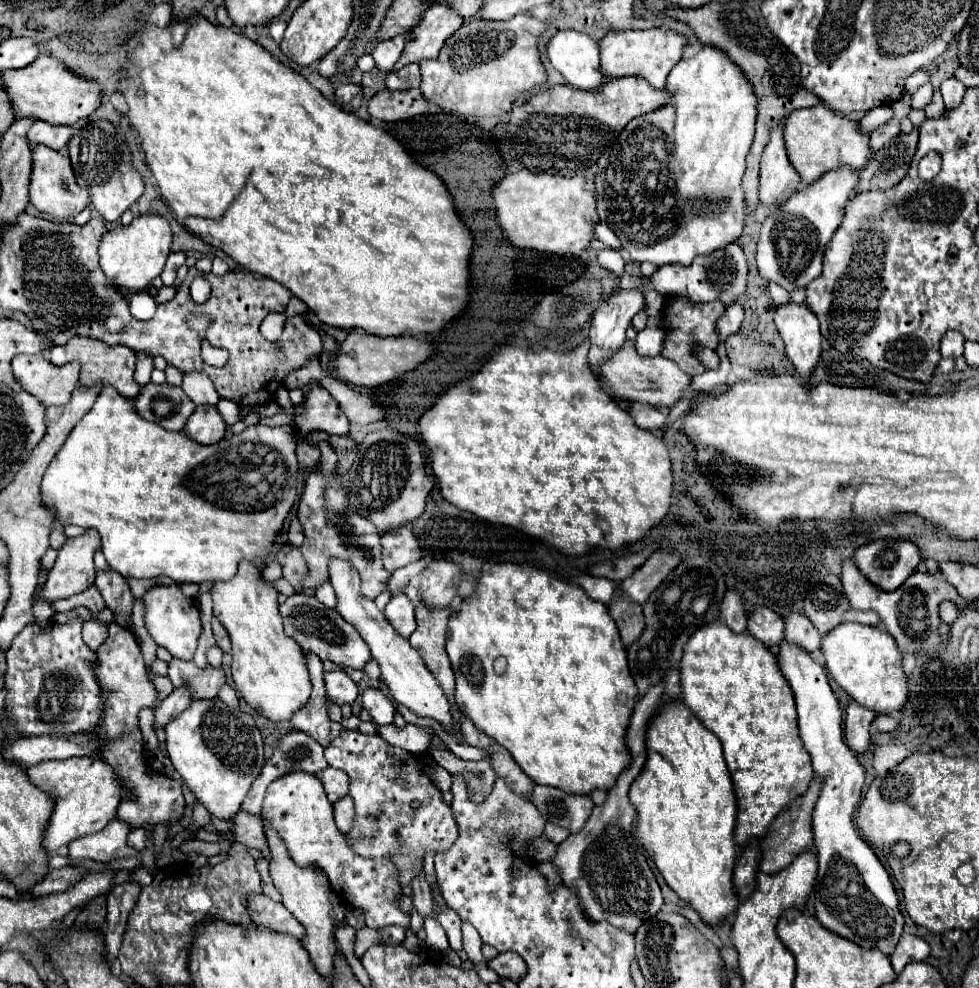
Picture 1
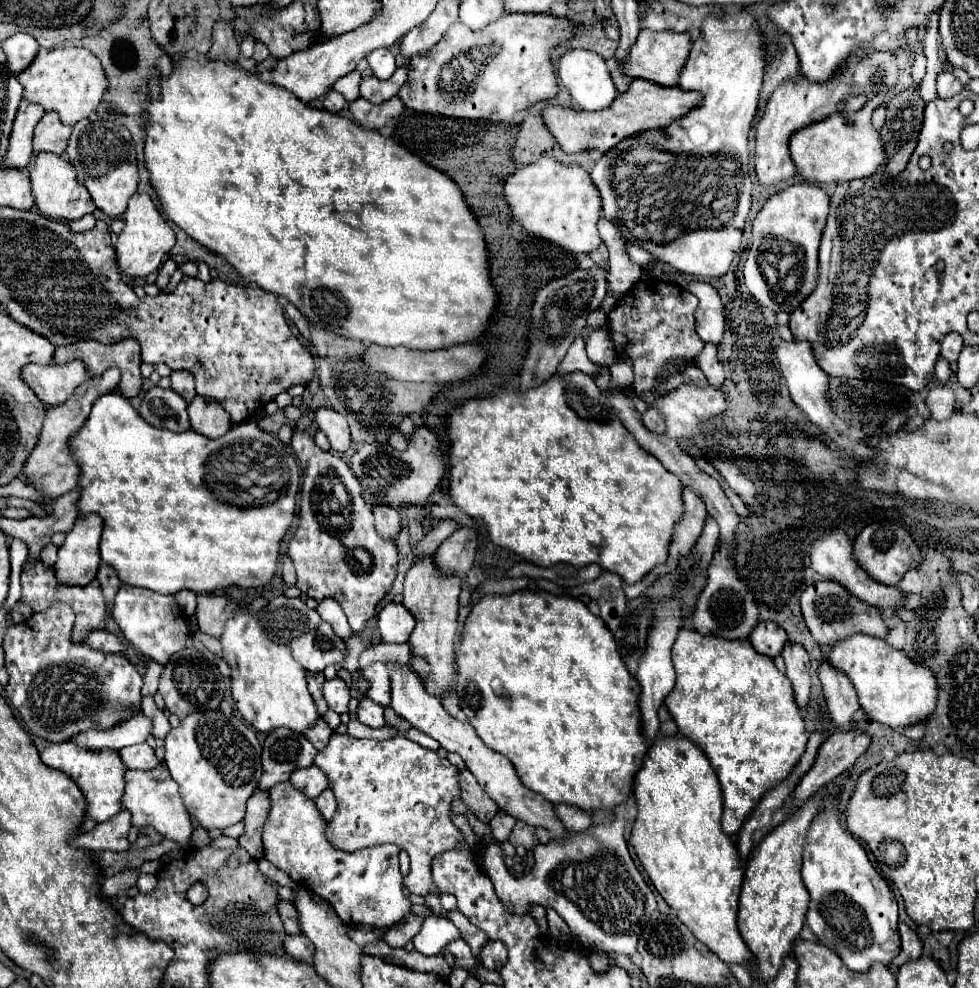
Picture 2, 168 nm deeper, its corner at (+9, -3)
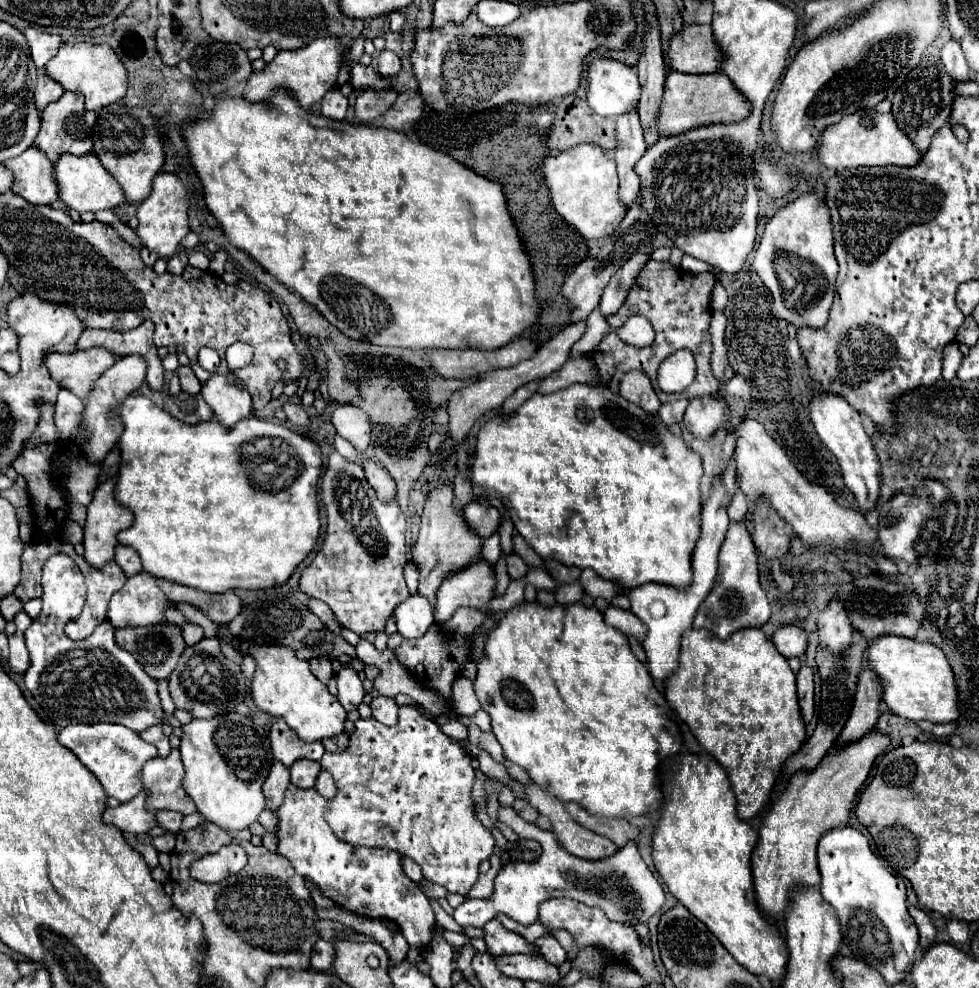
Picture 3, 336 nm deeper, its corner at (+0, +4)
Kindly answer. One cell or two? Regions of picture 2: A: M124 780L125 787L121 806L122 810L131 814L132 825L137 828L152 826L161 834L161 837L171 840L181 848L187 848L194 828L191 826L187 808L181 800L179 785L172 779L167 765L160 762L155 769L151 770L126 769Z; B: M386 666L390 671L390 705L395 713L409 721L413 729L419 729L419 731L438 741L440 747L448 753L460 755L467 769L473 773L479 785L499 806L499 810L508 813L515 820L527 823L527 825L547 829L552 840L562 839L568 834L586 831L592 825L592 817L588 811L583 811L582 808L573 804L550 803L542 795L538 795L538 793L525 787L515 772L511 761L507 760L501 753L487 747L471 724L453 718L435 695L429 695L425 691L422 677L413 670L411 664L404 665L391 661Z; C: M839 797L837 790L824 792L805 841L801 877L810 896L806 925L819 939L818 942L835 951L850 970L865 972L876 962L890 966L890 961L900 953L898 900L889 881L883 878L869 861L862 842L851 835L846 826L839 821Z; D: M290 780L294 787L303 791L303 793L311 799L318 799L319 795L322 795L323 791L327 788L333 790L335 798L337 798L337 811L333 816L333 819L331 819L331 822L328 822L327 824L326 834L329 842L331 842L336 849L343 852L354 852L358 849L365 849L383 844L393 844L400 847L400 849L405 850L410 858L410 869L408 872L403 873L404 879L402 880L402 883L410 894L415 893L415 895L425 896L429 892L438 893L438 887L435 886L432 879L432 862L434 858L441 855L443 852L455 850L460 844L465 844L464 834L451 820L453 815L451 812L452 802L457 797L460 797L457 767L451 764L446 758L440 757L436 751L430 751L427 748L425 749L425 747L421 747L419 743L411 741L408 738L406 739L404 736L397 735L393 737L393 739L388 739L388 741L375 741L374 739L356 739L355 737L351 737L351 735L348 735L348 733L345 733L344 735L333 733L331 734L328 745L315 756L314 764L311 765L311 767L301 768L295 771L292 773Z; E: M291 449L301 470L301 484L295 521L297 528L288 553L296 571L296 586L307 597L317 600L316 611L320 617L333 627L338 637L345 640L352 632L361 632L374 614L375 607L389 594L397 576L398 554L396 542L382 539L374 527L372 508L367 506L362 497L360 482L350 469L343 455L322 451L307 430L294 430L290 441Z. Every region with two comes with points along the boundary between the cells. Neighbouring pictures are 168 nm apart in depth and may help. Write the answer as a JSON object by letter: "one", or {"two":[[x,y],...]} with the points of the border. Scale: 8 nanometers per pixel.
{"A":"one","B":{"two":[[554,804],[553,814],[562,824],[567,834]]},"C":"one","D":{"two":[[313,764],[316,764],[325,773],[330,787]]},"E":{"two":[[318,601],[326,596],[330,596],[341,607],[352,631]]}}

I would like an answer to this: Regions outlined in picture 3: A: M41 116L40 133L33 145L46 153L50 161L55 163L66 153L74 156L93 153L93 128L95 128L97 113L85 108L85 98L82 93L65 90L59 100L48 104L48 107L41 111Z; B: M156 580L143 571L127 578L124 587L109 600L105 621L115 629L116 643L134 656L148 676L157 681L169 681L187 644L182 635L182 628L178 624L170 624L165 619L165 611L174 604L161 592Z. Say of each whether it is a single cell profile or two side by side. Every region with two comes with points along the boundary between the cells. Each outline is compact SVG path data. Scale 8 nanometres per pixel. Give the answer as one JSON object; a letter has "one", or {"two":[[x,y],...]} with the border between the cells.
{"A":"one","B":{"two":[[167,621],[141,625],[115,629]]}}

